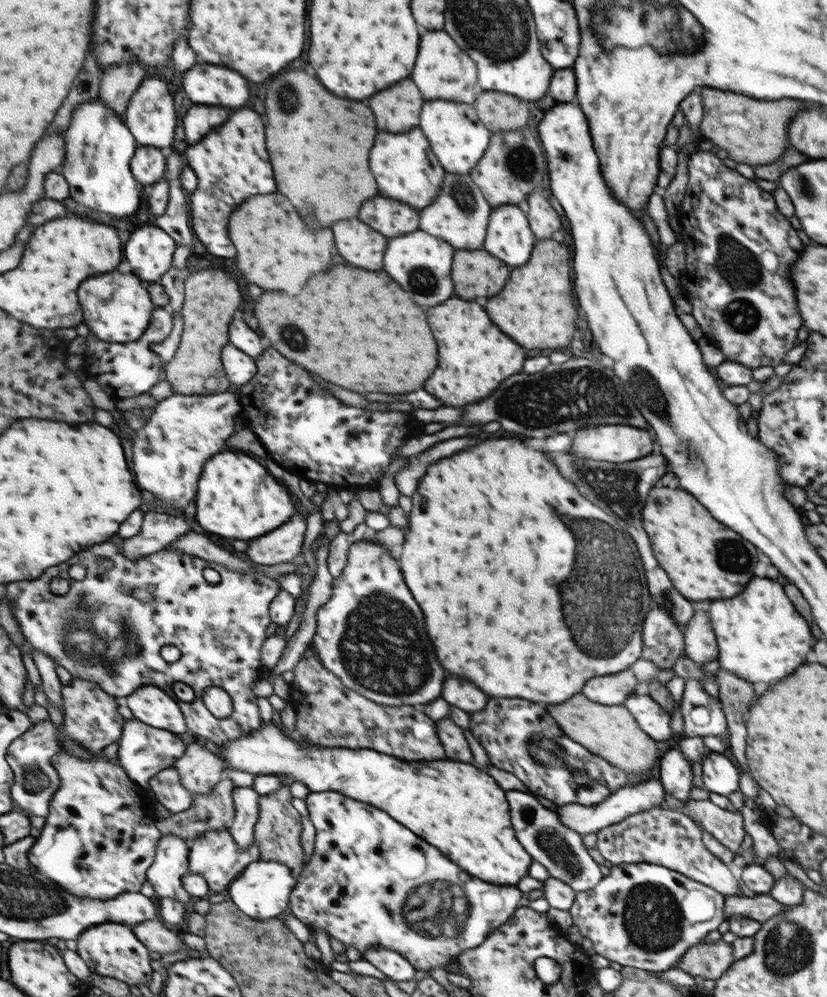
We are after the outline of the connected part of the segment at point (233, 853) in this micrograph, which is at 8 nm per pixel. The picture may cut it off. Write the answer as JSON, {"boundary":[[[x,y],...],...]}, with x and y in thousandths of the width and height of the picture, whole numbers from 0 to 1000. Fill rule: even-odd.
{"boundary":[[[277,830],[252,832],[230,847],[230,875],[244,877],[250,883],[256,897],[273,897],[281,885],[295,875],[299,869],[316,861],[316,852],[310,845],[300,852],[293,852]]]}

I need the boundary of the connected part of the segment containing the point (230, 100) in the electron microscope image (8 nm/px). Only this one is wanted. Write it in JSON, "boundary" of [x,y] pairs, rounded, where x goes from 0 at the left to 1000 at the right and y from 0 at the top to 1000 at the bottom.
{"boundary":[[[238,64],[222,74],[224,90],[238,104],[289,108],[304,98],[301,82],[282,70],[258,64]]]}

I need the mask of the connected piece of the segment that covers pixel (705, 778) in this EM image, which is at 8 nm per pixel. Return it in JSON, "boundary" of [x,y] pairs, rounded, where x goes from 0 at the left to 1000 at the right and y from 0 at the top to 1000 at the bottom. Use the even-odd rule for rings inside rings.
{"boundary":[[[857,754],[848,763],[849,785],[856,794],[879,798],[891,792],[895,778],[879,762],[879,757]]]}

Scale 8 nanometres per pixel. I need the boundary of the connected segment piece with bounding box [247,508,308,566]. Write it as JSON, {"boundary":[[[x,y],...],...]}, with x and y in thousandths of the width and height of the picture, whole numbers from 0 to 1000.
{"boundary":[[[365,510],[365,515],[359,516],[354,524],[347,524],[340,532],[306,542],[299,556],[301,561],[306,565],[328,568],[354,564],[360,558],[365,558],[371,536],[371,517]]]}

